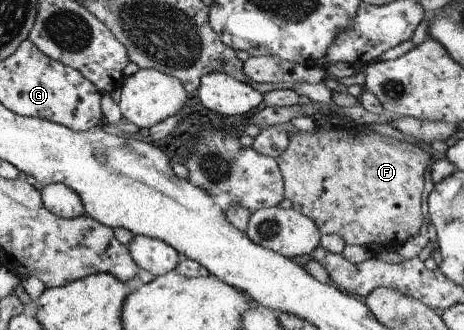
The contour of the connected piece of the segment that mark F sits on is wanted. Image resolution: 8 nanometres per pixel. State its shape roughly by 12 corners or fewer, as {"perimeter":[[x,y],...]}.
{"perimeter":[[299,131],[284,198],[321,235],[377,253],[421,226],[417,144]]}

